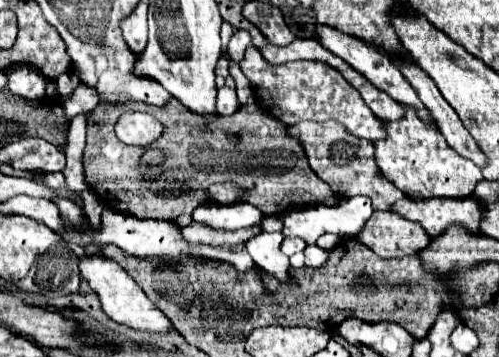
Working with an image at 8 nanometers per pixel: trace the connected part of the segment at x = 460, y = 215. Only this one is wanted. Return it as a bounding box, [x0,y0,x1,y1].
[391,196,481,236]

